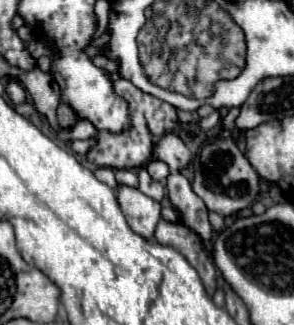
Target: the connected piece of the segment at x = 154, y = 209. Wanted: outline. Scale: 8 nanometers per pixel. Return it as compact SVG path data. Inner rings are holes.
M117 185L115 195L129 227L141 237L151 239L157 221L161 219L161 205L151 197L143 195L139 189L127 185Z

